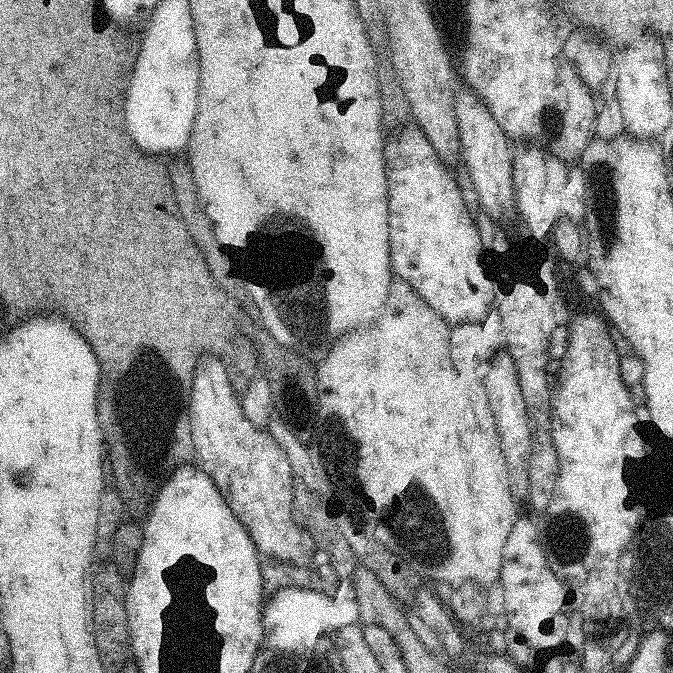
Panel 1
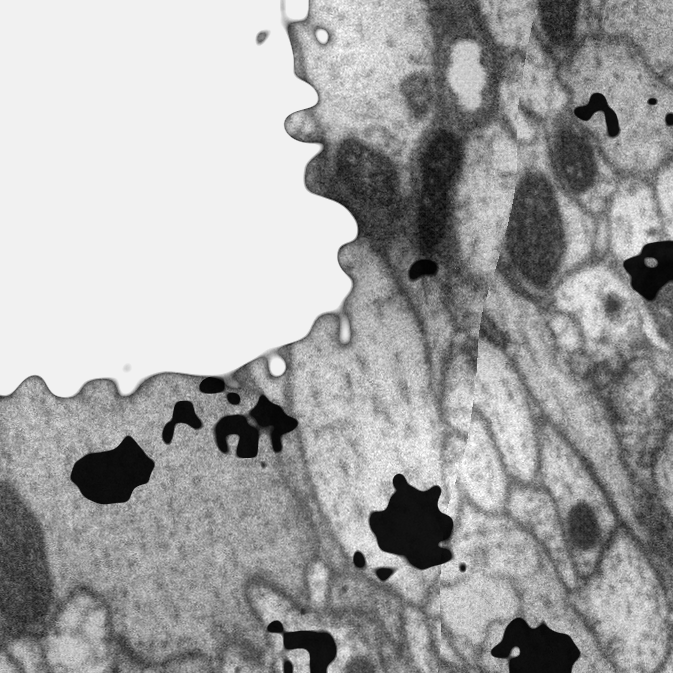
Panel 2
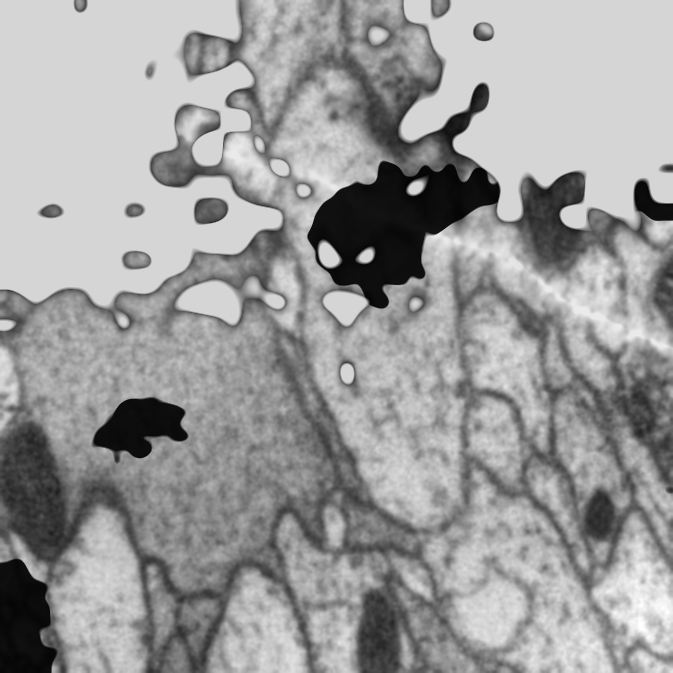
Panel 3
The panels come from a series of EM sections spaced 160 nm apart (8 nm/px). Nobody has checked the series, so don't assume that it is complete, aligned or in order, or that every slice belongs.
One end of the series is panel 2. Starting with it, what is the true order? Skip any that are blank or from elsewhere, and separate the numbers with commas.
2, 3, 1

